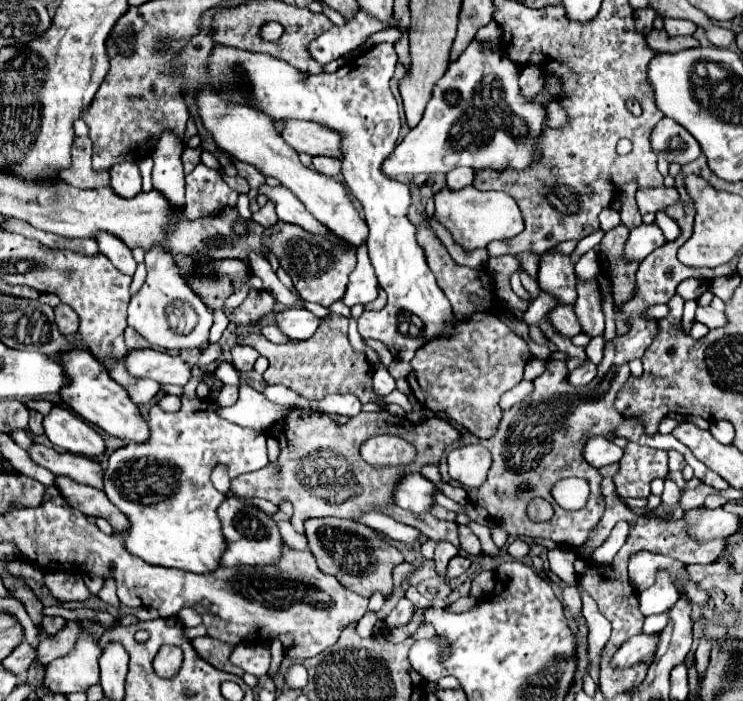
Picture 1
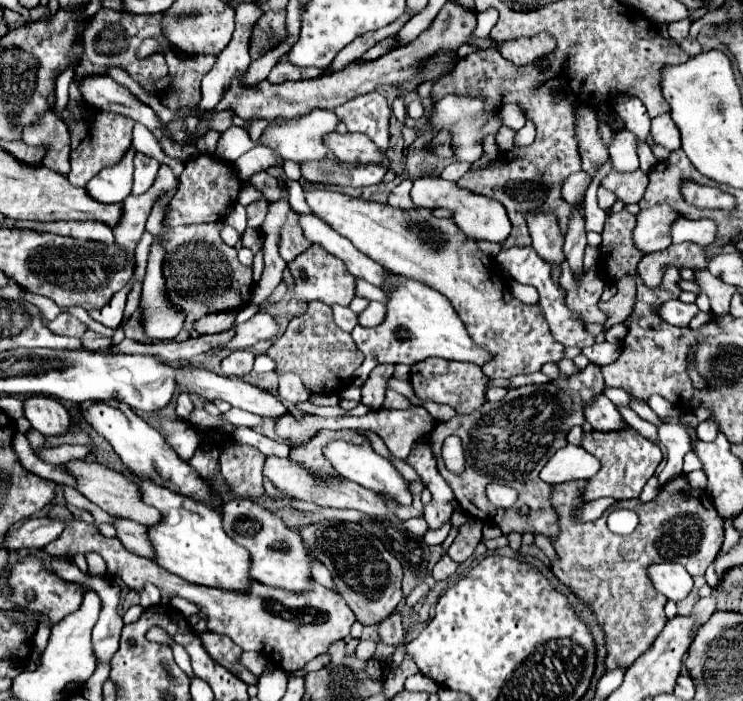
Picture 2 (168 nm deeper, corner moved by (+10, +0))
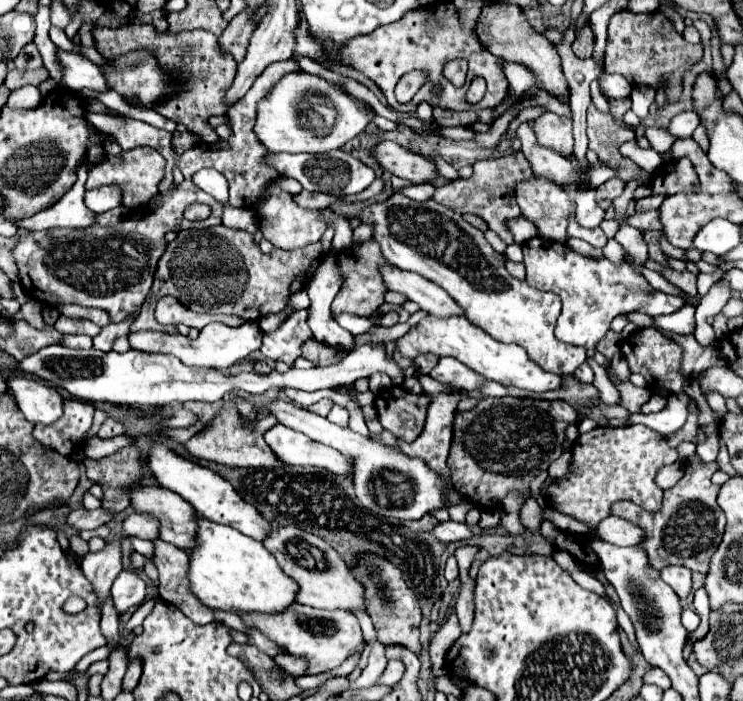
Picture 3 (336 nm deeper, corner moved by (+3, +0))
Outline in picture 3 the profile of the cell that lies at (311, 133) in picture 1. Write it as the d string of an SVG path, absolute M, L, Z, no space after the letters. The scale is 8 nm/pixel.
M379 141L373 145L371 155L377 159L381 169L401 179L409 179L411 183L433 181L435 177L435 165L429 159L415 155L393 141Z

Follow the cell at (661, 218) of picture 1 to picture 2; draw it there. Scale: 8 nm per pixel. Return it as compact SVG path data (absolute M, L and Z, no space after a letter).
M678 219L672 225L672 239L674 243L684 243L684 241L692 241L696 245L712 245L716 241L716 233L718 227L712 219L698 219L698 221L690 221L690 219Z

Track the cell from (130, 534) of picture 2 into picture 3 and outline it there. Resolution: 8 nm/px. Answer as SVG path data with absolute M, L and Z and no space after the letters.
M153 539L153 547L153 563L159 569L159 595L181 609L193 623L211 623L213 611L197 603L197 597L189 591L189 583L185 583L185 563L189 563L185 551L161 539Z

